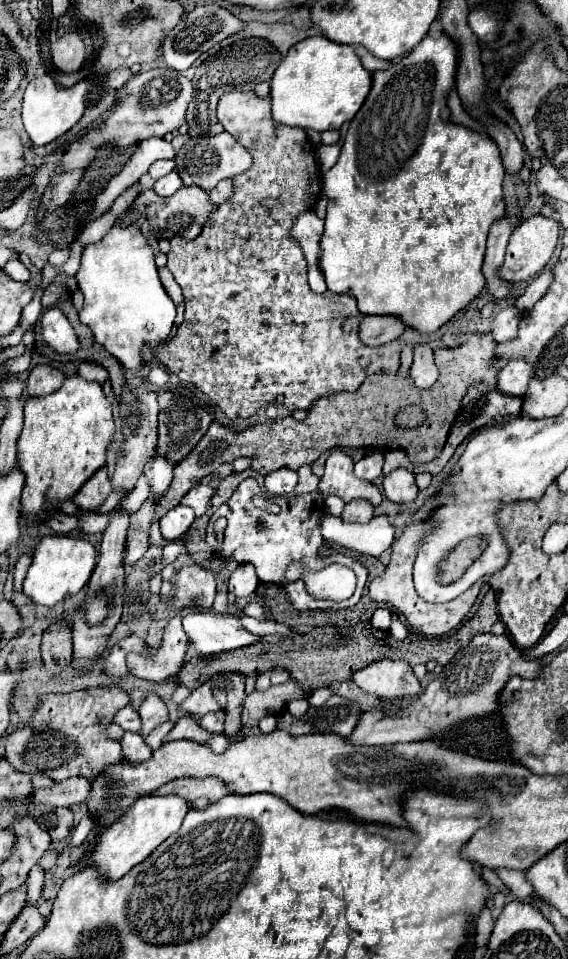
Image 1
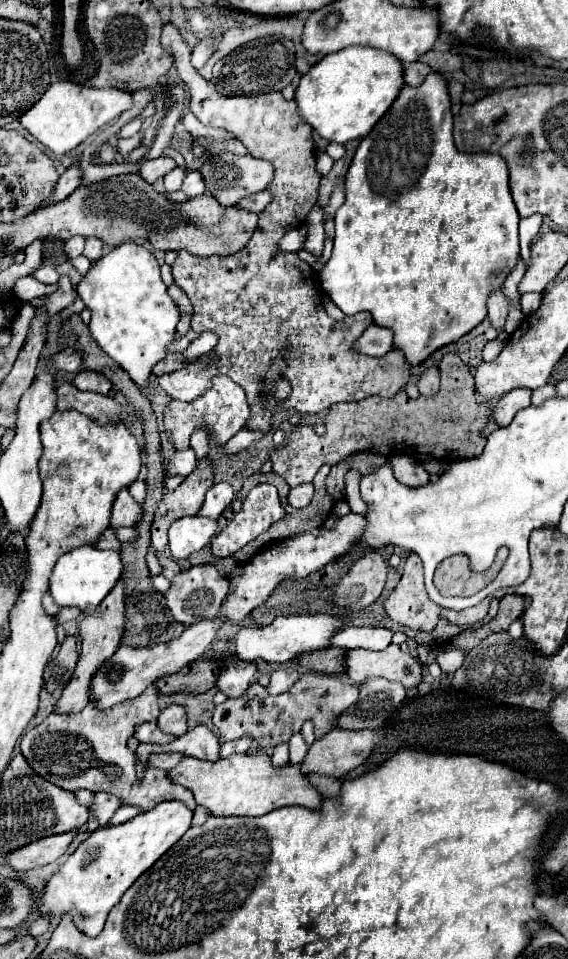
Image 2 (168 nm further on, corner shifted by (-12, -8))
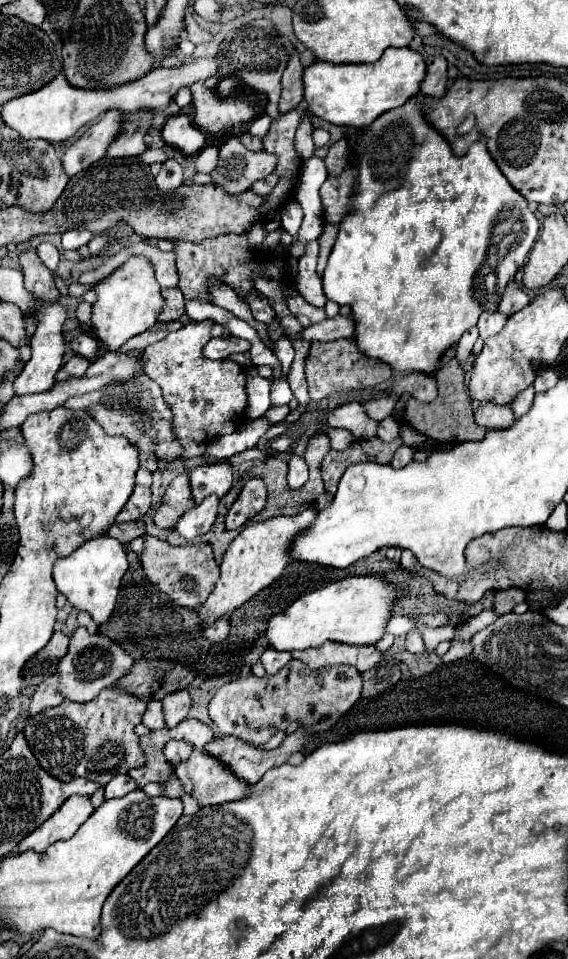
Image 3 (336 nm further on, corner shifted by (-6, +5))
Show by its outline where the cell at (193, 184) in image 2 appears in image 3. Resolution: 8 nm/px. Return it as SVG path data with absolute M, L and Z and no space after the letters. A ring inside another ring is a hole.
M210 145L210 147L204 147L198 157L196 157L196 169L200 173L212 173L218 165L218 147Z

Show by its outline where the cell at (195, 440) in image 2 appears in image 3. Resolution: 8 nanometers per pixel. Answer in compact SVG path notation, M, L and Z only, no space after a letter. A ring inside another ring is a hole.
M282 405L282 407L270 407L264 417L274 425L274 423L282 423L288 413L290 413L290 407L288 405Z

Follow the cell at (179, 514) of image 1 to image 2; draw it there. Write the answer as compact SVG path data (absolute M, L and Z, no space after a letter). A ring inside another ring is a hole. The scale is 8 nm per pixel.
M204 516L178 518L170 530L170 552L174 558L188 558L192 552L204 548L216 534L216 522Z

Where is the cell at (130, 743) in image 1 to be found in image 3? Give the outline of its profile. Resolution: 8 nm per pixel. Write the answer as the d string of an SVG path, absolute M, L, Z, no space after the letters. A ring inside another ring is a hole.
M170 741L170 745L166 745L166 749L164 749L164 755L172 765L178 765L182 761L188 761L192 751L194 751L194 747L186 741Z

